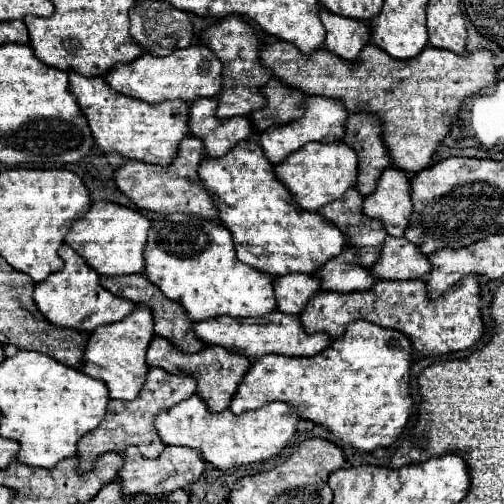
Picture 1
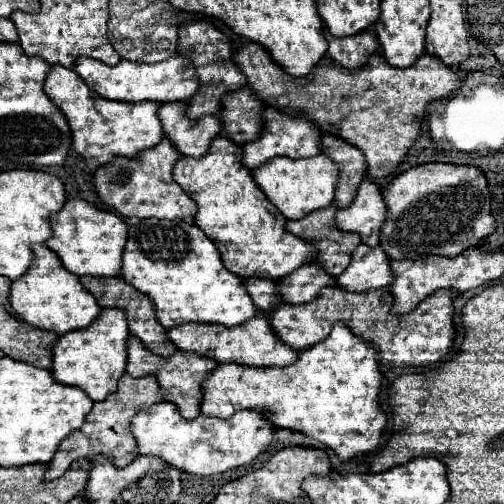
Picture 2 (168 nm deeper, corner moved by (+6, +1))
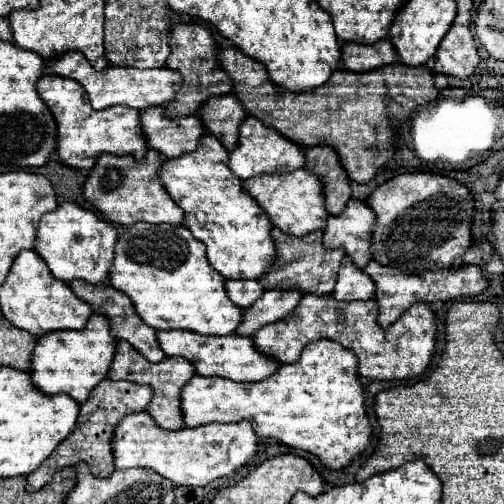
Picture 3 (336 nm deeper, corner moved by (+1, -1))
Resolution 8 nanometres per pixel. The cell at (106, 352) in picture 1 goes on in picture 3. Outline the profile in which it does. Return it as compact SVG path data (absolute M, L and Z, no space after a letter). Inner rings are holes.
M92 314L82 330L54 330L36 338L32 364L30 364L30 382L46 396L68 394L72 400L82 404L90 390L106 378L110 358L114 358L114 338L110 338L110 326L100 314Z

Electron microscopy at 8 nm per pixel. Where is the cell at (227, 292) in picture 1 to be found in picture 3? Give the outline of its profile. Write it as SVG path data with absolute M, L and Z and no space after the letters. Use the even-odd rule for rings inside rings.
M136 222L116 228L118 242L108 284L134 302L144 324L154 330L190 330L204 336L226 336L238 328L242 308L230 302L224 292L224 278L214 274L214 268L208 264L206 246L186 226Z

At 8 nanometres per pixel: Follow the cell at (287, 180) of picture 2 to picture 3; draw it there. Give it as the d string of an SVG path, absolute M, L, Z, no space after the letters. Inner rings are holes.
M294 170L282 176L254 176L242 182L242 190L252 196L258 206L268 214L270 222L290 236L306 236L308 232L322 230L326 226L326 210L322 210L322 190L318 190L318 178L310 178L306 170Z

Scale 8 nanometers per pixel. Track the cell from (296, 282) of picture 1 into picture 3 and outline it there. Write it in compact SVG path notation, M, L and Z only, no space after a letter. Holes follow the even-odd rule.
M226 280L226 294L236 306L248 308L264 294L264 290L256 280Z

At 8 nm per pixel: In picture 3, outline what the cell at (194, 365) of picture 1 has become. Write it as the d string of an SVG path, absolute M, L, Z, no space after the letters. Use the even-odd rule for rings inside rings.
M116 342L116 354L108 368L110 380L130 380L136 384L146 384L154 390L154 396L146 408L146 412L154 418L156 426L162 430L180 430L182 428L182 414L180 414L180 390L188 382L188 378L194 376L194 366L190 366L184 358L164 358L158 364L146 362L142 354L134 352L134 348L128 342Z

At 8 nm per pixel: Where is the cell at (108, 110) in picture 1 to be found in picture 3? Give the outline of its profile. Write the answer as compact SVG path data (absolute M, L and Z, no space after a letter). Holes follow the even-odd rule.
M44 74L36 90L42 102L50 108L56 128L58 128L58 158L70 168L86 168L90 170L98 158L98 154L108 152L114 156L132 156L134 160L142 160L146 154L146 140L140 134L140 112L130 110L126 106L110 106L104 110L94 110L90 102L86 102L86 92L72 78L58 78Z

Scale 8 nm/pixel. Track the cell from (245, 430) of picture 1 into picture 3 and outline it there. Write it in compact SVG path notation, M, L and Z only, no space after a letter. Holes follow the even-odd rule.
M146 412L122 418L112 432L112 456L116 470L148 468L170 480L174 486L206 486L216 478L230 476L244 466L258 448L258 438L250 422L206 424L176 432L158 430Z

